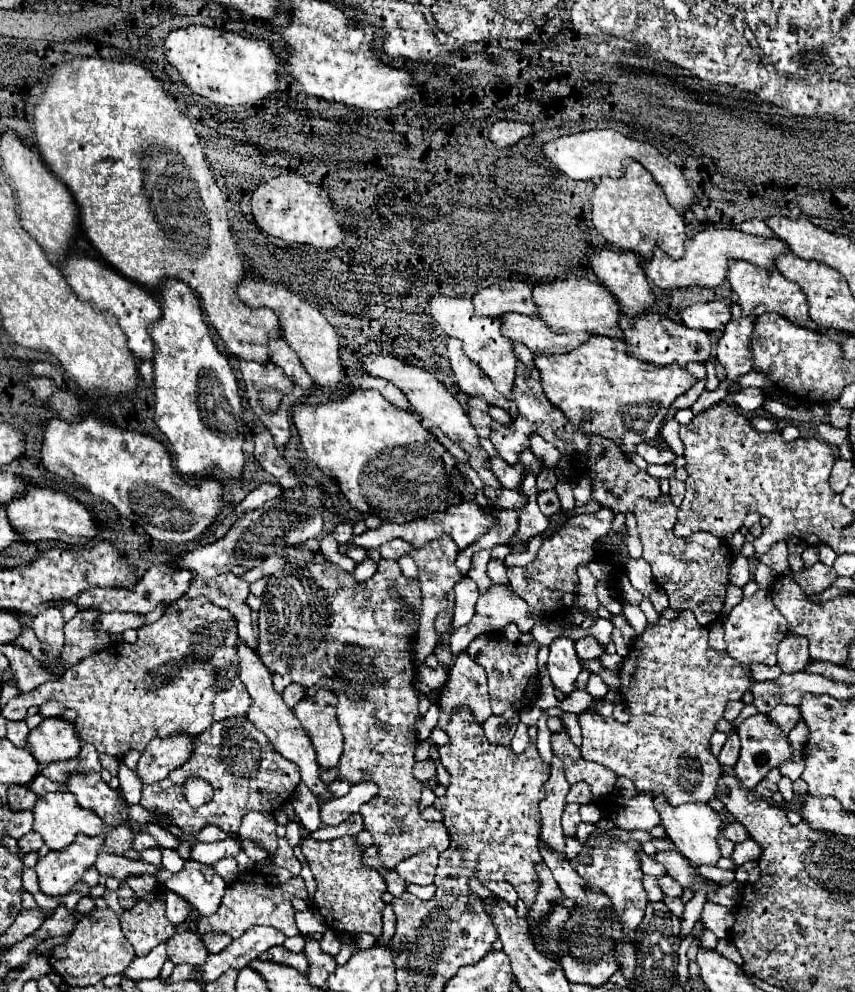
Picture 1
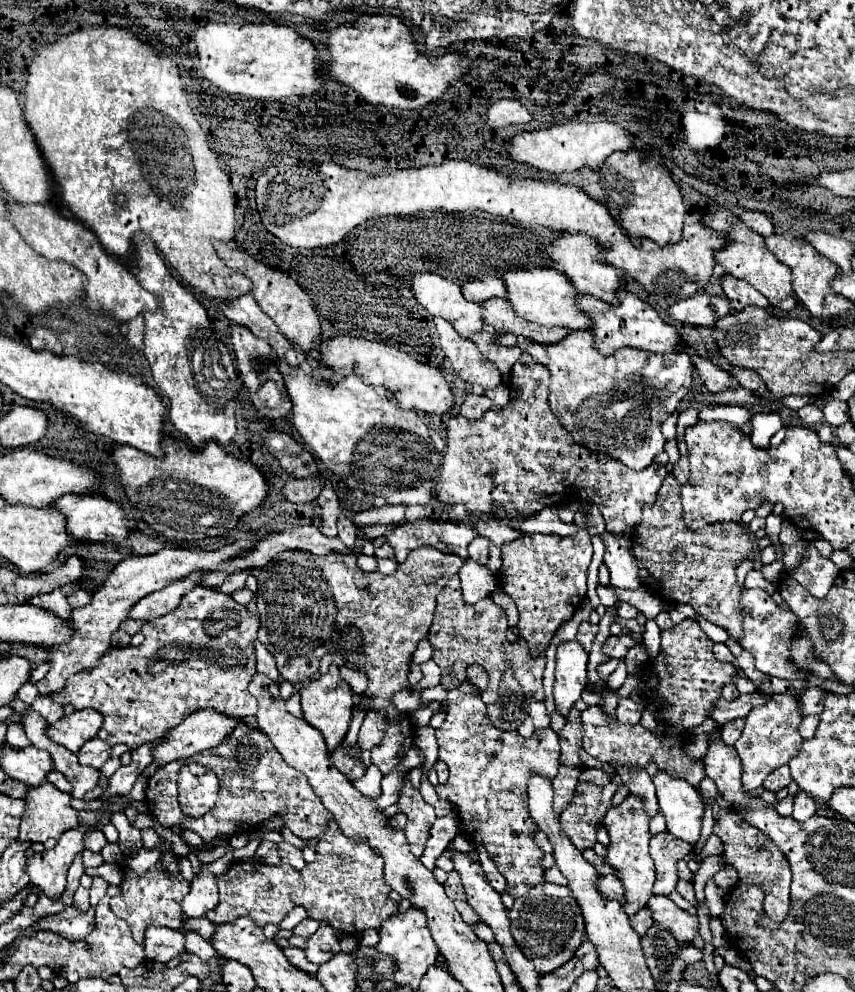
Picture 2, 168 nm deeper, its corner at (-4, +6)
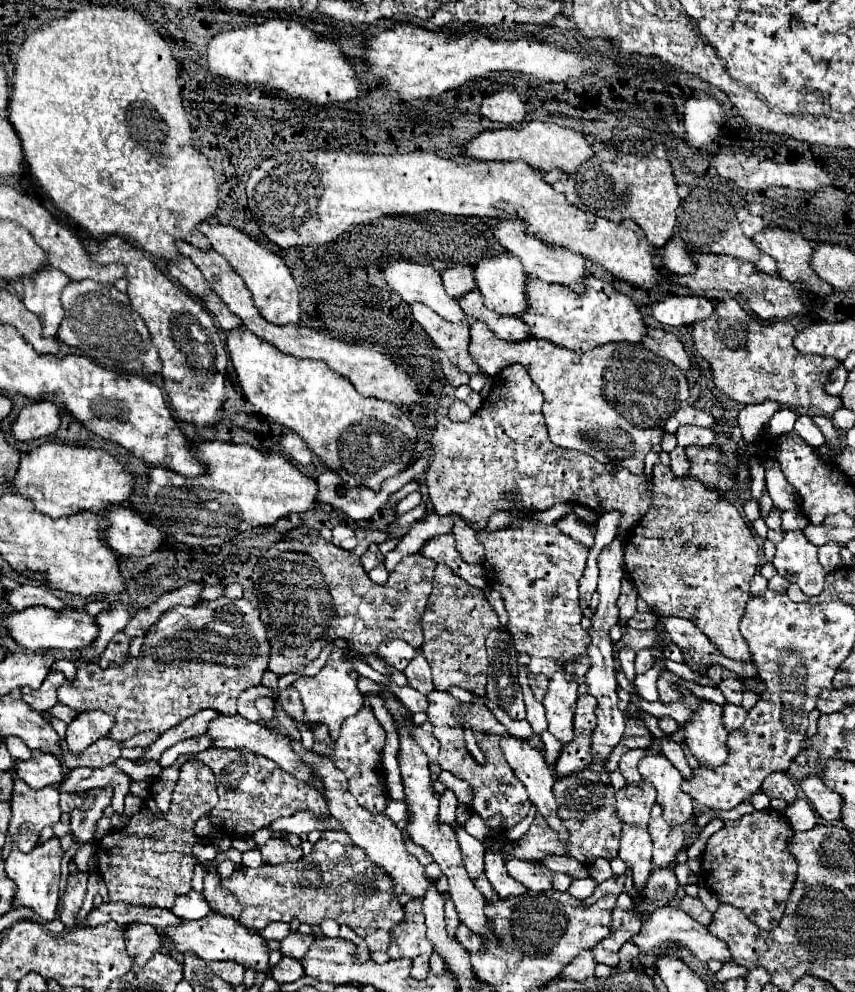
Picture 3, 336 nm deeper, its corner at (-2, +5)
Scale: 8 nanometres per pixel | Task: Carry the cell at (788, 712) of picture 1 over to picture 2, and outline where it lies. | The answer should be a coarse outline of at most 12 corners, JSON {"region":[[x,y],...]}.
{"region":[[806,689],[798,709],[804,715],[822,713],[822,689]]}

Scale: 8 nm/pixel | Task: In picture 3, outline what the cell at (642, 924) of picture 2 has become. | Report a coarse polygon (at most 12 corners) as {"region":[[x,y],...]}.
{"region":[[630,942],[620,948],[620,966],[613,968],[611,975],[632,968],[640,948]]}

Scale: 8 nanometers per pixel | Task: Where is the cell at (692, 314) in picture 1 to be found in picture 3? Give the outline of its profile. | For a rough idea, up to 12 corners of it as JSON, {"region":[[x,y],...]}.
{"region":[[670,296],[652,306],[666,326],[708,318],[714,306],[702,296]]}

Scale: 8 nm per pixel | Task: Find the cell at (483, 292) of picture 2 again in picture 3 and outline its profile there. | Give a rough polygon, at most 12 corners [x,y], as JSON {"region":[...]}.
{"region":[[444,268],[444,288],[460,298],[476,288],[472,268]]}

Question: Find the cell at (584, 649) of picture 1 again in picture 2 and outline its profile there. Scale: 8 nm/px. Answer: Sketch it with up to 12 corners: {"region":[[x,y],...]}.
{"region":[[628,633],[610,635],[602,653],[622,659],[634,643]]}

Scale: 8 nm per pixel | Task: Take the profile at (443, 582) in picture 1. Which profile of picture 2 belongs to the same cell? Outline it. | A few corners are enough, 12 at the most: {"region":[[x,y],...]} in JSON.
{"region":[[428,637],[418,643],[412,661],[426,663],[432,659]]}

